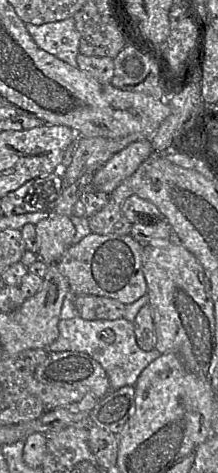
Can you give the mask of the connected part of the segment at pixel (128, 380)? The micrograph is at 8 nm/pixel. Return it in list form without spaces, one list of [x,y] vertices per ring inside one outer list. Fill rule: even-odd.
[[[78,316],[69,320],[60,320],[58,327],[58,338],[45,350],[49,353],[73,351],[89,355],[105,369],[110,380],[110,390],[124,386],[134,387],[141,372],[161,355],[155,349],[142,350],[136,341],[133,322],[125,319],[86,320]],[[106,330],[113,331],[112,342],[106,343],[103,340],[103,332]]]

